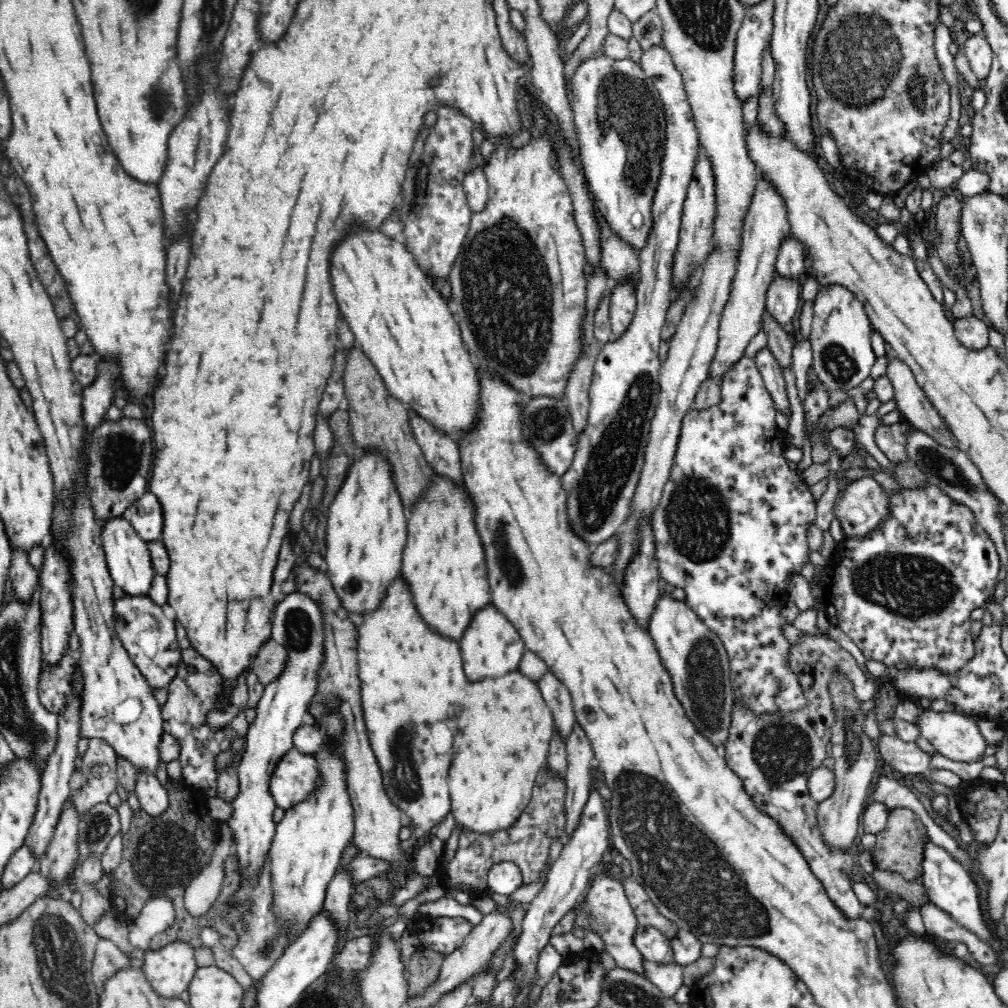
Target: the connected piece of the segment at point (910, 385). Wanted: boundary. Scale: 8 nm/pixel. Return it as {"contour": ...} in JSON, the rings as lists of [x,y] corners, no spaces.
{"contour":[[[898,356],[895,358],[888,357],[888,364],[886,364],[886,373],[884,376],[887,376],[892,383],[894,404],[896,404],[896,410],[898,410],[898,412],[903,412],[906,419],[919,427],[922,432],[938,441],[941,446],[944,446],[945,448],[954,447],[958,449],[956,443],[957,440],[947,428],[944,417],[939,415],[936,407],[934,407],[934,405],[928,400],[926,393],[916,382],[914,372],[912,372],[912,369],[908,364],[902,361]]]}

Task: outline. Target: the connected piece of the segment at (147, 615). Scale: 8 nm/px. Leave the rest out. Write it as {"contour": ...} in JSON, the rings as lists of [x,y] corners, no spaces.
{"contour":[[[119,593],[115,599],[116,634],[153,690],[167,688],[180,664],[181,648],[176,640],[178,636],[174,621],[167,618],[162,606],[148,595]]]}

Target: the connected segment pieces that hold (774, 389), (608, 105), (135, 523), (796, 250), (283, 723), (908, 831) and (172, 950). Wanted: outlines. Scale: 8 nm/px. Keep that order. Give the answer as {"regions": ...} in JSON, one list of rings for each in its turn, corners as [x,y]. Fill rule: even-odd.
{"regions":[[[[767,347],[758,351],[755,356],[756,366],[760,369],[765,387],[770,393],[775,410],[781,412],[784,416],[792,414],[788,392],[786,392],[786,382],[784,381],[784,372],[775,361]]],[[[598,52],[598,56],[586,57],[576,66],[570,79],[570,90],[574,96],[571,106],[578,129],[580,159],[596,195],[596,203],[604,213],[606,222],[612,225],[620,238],[639,250],[643,249],[651,238],[654,226],[653,196],[660,180],[661,142],[665,135],[664,105],[656,87],[630,57],[616,60]]],[[[148,490],[131,507],[122,514],[136,533],[146,542],[160,541],[163,528],[164,516],[162,507],[157,496]]],[[[792,235],[788,236],[788,240],[784,240],[783,247],[780,248],[778,258],[776,258],[775,269],[777,276],[790,282],[801,283],[800,278],[804,274],[804,259],[807,253],[802,243],[800,243]]],[[[304,592],[289,594],[274,606],[270,627],[272,638],[285,649],[285,662],[278,676],[264,686],[264,692],[255,707],[256,717],[246,730],[246,752],[236,767],[240,795],[236,801],[232,801],[234,814],[228,820],[228,825],[236,833],[234,852],[238,857],[239,868],[243,868],[247,876],[257,875],[275,833],[275,822],[271,815],[275,802],[269,796],[267,787],[269,772],[273,764],[293,746],[296,730],[307,721],[308,706],[319,687],[320,668],[326,661],[324,640],[327,624],[324,623],[324,608],[320,600]]],[[[910,808],[890,809],[886,826],[875,835],[876,844],[874,844],[874,850],[871,851],[875,868],[898,872],[909,881],[915,881],[916,878],[923,876],[921,840],[928,834],[916,813]],[[918,829],[921,829],[921,833],[917,831]]],[[[178,939],[145,952],[142,968],[152,987],[161,996],[180,996],[189,988],[199,969],[194,951],[197,943],[194,940]]]]}

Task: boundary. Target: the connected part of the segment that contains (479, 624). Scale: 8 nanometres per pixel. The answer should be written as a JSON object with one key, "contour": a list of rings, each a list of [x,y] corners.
{"contour":[[[492,602],[484,605],[476,614],[469,620],[468,626],[464,629],[459,640],[459,648],[463,659],[463,669],[467,673],[468,680],[480,680],[486,677],[495,677],[507,672],[512,672],[519,668],[524,652],[527,650],[518,629],[511,620],[504,615],[502,611]]]}

